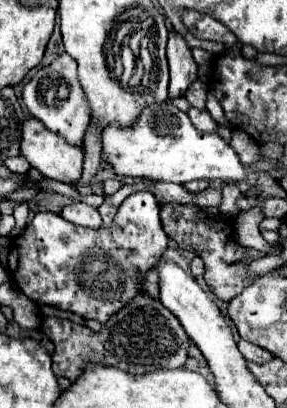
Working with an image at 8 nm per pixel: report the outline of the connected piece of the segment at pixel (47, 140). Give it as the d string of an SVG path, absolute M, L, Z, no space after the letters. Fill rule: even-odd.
M36 118L24 122L20 152L46 178L74 184L82 176L82 148L70 146L62 136L46 130Z

